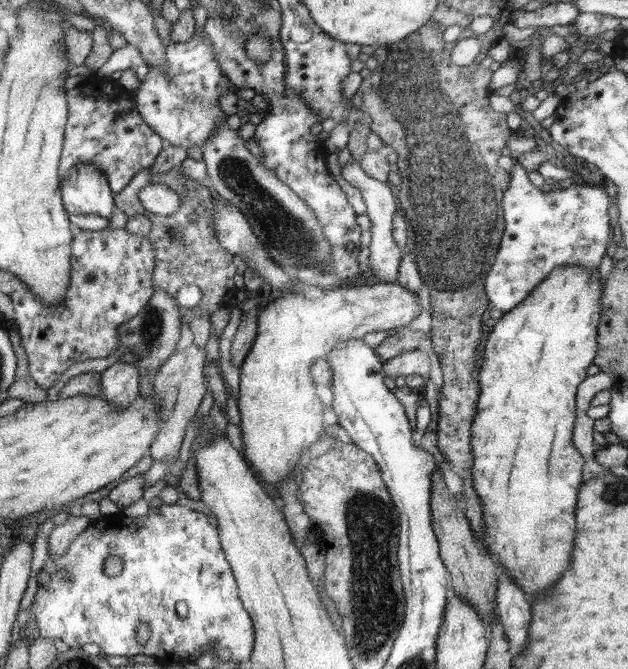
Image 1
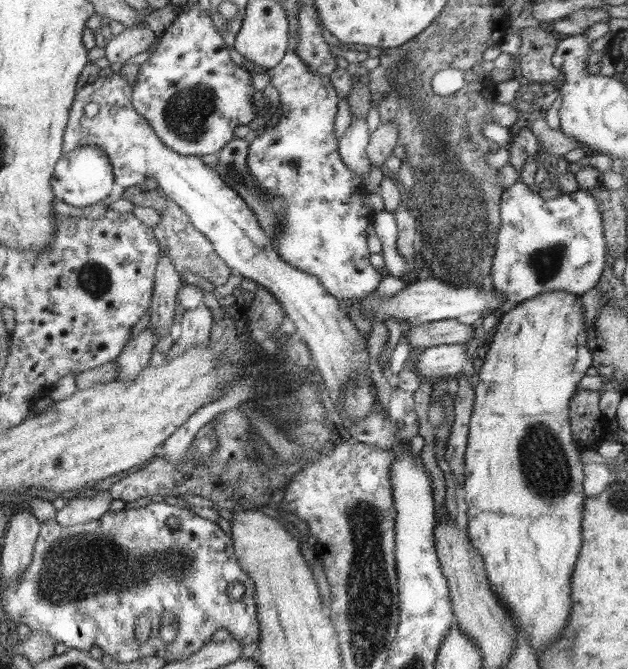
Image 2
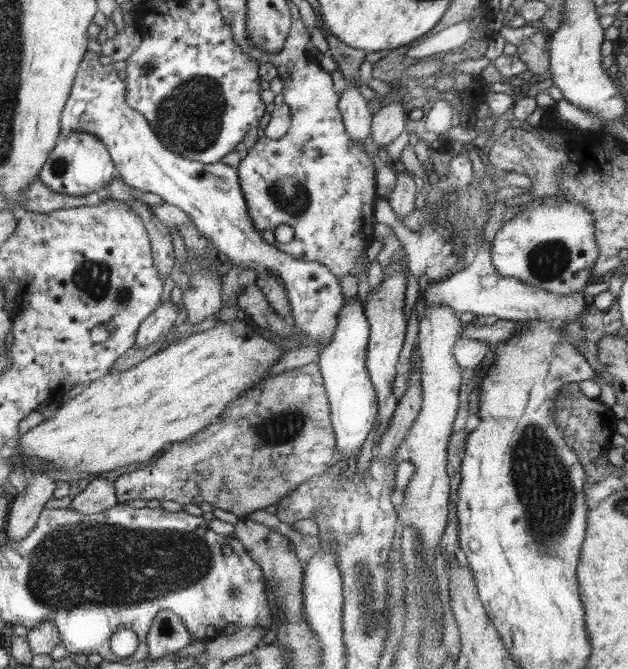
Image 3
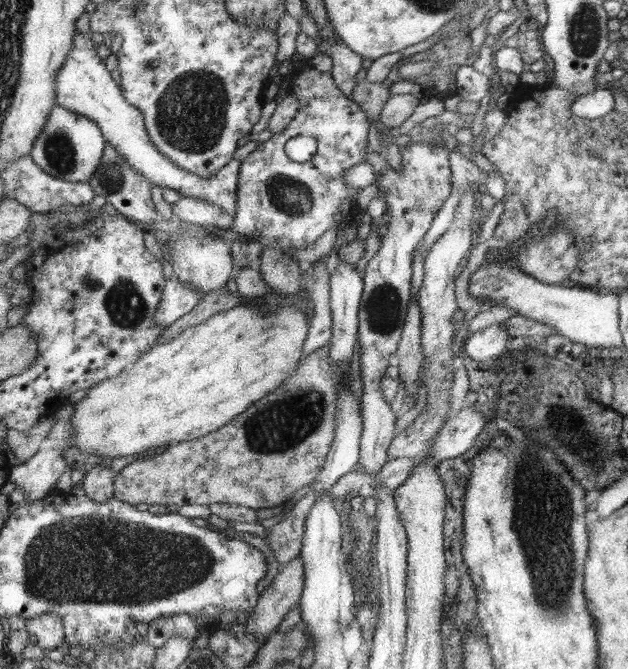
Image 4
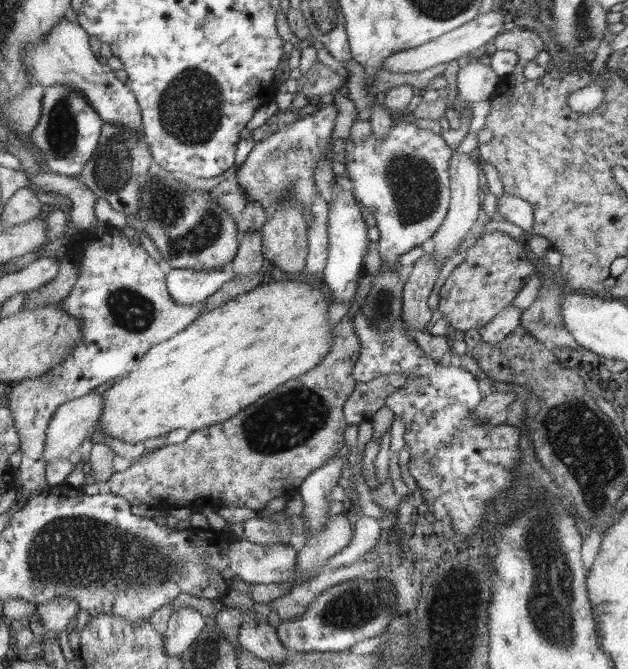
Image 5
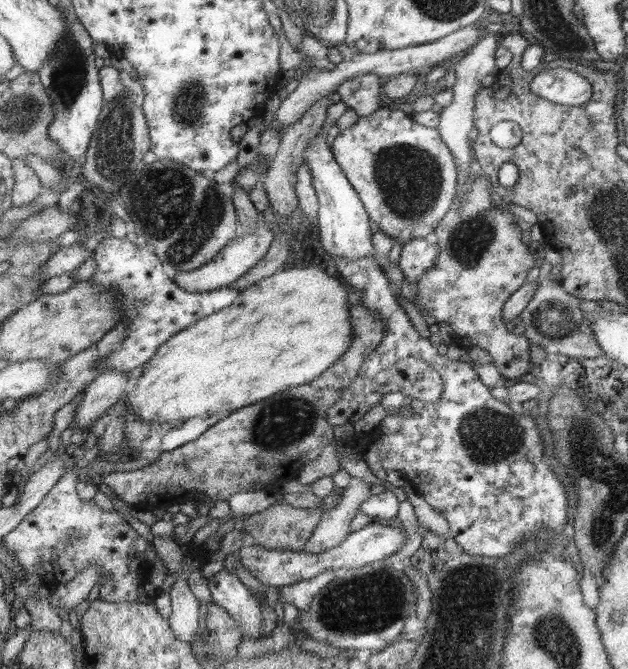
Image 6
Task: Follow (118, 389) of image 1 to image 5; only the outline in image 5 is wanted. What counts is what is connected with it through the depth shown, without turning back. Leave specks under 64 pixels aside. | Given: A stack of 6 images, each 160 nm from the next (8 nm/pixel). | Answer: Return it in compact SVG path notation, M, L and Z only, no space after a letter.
M227 267L214 270L171 269L168 273L168 289L172 298L184 306L194 306L210 299L228 283L238 276L238 272Z

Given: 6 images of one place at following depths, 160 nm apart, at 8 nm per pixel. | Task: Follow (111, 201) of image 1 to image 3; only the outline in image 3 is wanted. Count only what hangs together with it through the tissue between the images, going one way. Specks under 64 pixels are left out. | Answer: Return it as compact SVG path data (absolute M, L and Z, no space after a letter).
M75 130L70 136L59 139L51 157L39 173L39 180L50 191L68 196L87 196L108 187L118 174L110 150L99 137L90 132Z

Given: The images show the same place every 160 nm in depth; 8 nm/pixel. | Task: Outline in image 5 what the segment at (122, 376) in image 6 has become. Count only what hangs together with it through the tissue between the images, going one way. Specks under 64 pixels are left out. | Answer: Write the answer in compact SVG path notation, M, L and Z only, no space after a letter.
M94 393L81 396L79 399L64 403L55 412L47 430L46 464L56 459L68 459L70 454L80 448L84 440L93 436L99 426L99 418L103 409L103 393Z

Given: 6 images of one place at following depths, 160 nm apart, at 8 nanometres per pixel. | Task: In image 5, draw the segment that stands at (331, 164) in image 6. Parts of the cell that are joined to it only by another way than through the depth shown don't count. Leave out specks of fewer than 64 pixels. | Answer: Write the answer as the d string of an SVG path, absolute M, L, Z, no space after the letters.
M333 182L332 206L328 207L328 256L323 270L324 284L332 292L334 303L352 303L356 295L356 283L365 273L364 256L366 248L375 245L368 239L368 226L366 226L364 215L358 207L358 201L350 191L344 191L340 185Z

